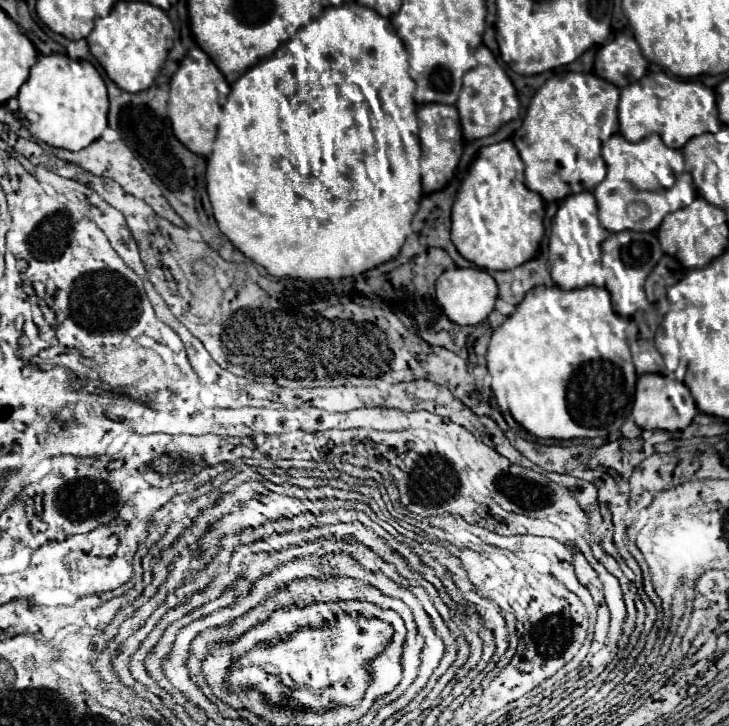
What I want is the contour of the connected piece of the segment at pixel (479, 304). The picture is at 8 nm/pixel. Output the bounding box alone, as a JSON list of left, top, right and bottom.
[437,269,497,325]

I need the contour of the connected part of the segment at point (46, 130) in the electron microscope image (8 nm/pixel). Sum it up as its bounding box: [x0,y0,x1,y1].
[17,55,109,151]

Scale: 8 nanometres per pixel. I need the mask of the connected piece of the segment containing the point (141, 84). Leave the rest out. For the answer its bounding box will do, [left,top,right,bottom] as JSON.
[87,1,175,93]

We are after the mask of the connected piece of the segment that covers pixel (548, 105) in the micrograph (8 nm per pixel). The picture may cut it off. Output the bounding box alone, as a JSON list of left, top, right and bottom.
[513,73,619,201]

